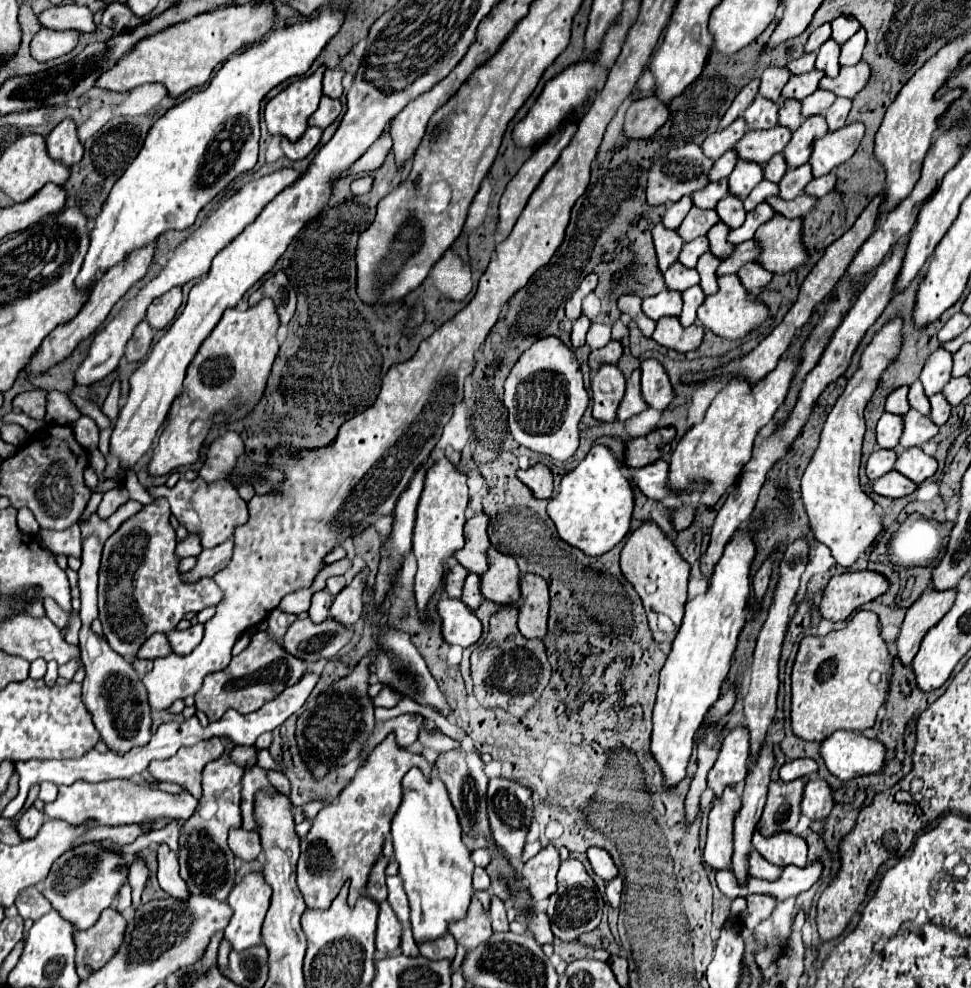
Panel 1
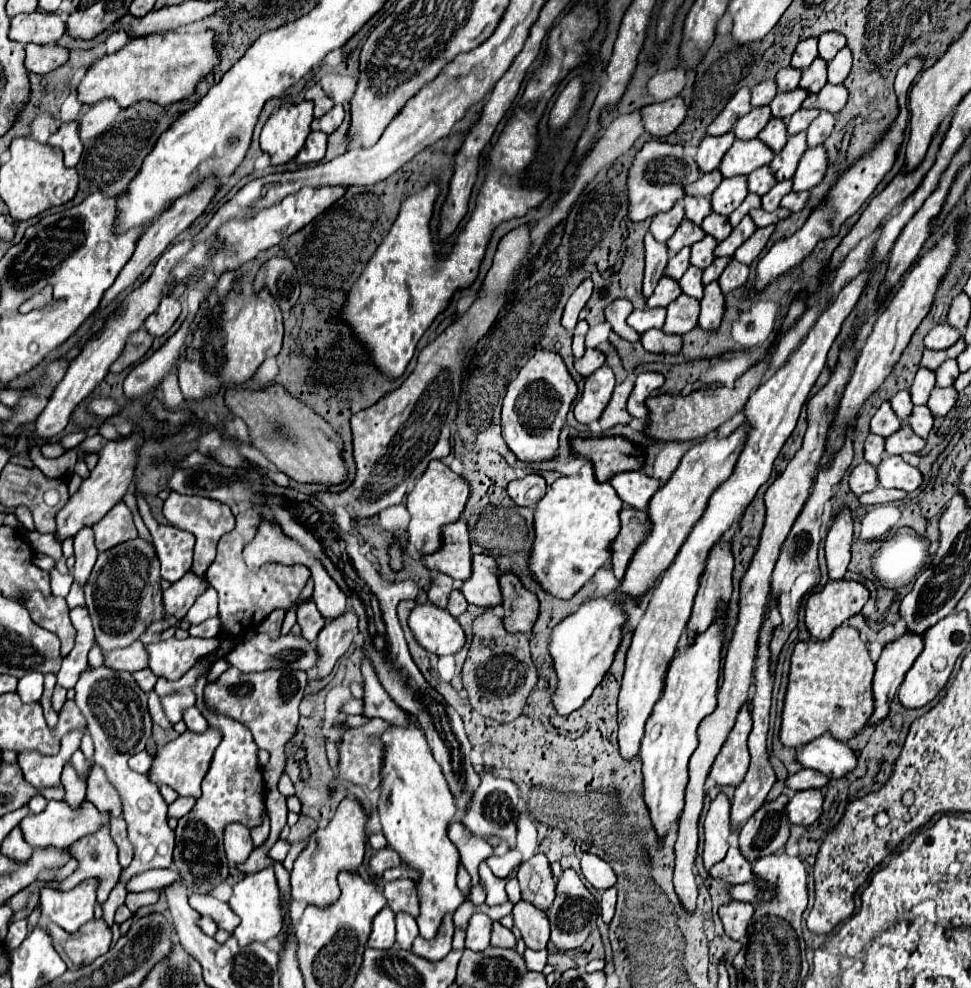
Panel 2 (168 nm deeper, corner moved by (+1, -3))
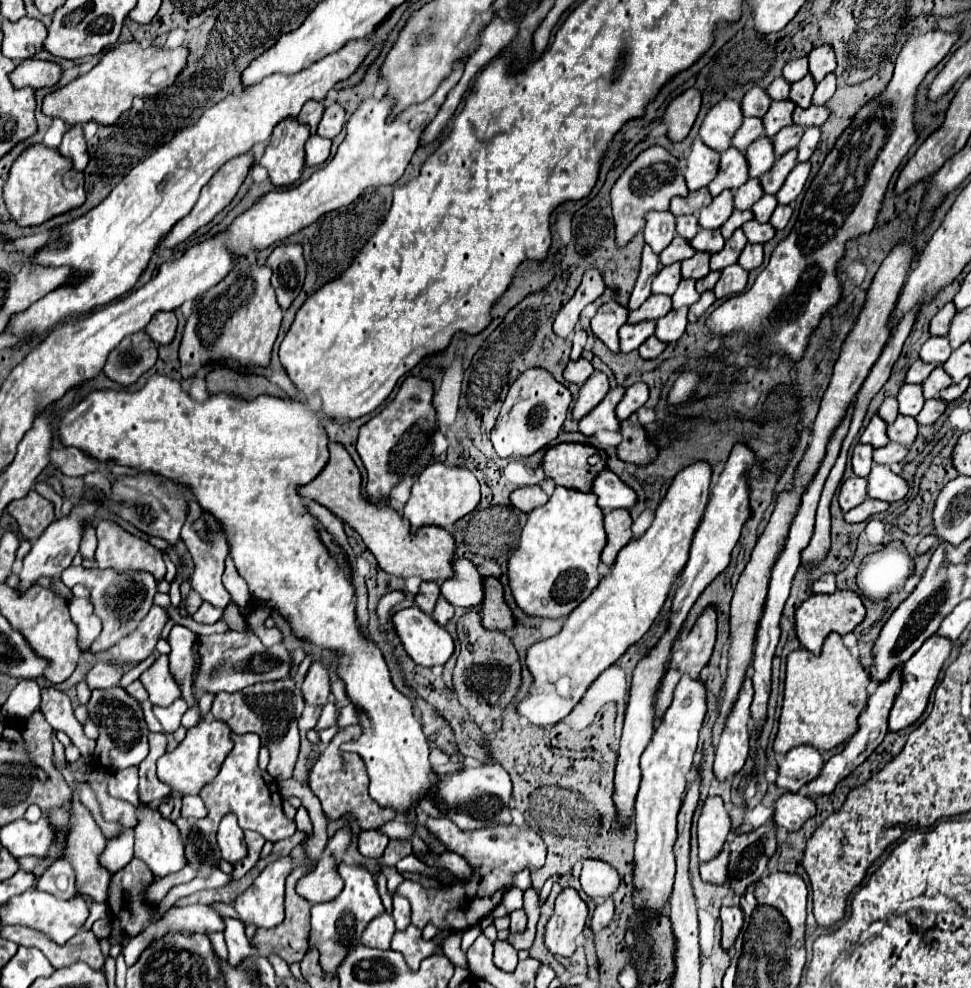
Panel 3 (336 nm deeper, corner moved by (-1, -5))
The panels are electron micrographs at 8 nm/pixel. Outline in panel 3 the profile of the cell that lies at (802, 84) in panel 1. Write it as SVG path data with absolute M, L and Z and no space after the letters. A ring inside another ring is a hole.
M787 99L787 101L779 101L779 103L771 103L767 115L763 117L763 129L767 137L777 135L783 127L791 125L791 113L793 113L795 105Z

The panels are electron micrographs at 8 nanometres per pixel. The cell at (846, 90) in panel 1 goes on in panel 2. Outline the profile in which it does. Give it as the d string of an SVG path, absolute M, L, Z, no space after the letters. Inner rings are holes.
M827 83L819 93L809 95L805 99L805 107L809 107L809 109L811 107L827 109L831 113L839 113L845 107L847 99L849 99L849 91L847 91L847 87L843 83L839 83L839 85L829 85Z

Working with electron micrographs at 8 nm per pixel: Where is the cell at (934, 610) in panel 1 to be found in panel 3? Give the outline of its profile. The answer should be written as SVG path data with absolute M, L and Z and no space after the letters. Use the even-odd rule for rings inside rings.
M895 669L887 681L883 681L883 683L877 685L875 693L871 695L871 699L869 699L869 703L867 703L867 709L865 709L865 711L861 713L861 717L859 717L859 729L857 729L857 733L849 739L849 743L845 745L845 749L843 749L839 755L833 755L833 757L825 763L823 771L819 773L819 777L813 779L811 783L807 783L807 789L809 789L811 795L823 795L823 793L827 795L827 793L831 793L841 779L845 779L849 773L853 773L853 771L881 745L883 737L887 735L887 715L889 715L891 703L895 701L895 695L897 695L897 691L899 691L899 687L901 687L901 675L899 675L899 671L901 671L901 669Z

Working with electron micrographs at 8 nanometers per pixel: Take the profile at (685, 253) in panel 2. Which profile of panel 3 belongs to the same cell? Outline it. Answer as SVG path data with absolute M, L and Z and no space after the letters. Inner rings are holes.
M671 265L671 267L663 267L657 277L653 279L651 285L651 293L653 295L673 295L675 287L679 285L679 265Z

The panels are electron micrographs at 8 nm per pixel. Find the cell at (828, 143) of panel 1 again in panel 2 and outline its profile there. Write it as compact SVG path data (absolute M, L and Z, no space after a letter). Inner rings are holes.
M823 145L807 149L793 175L793 191L805 191L819 185L827 173L827 165L829 159Z

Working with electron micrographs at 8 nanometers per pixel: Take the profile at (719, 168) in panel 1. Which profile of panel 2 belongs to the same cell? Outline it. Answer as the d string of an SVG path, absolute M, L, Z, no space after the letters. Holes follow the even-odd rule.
M719 169L711 171L711 173L703 173L701 179L697 183L691 183L689 187L685 187L687 195L697 195L697 197L709 197L717 187L719 183L723 181L723 175Z

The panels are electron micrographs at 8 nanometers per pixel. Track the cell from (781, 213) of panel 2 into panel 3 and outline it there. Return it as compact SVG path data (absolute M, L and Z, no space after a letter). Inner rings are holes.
M747 221L745 225L743 225L743 231L745 231L745 237L747 237L747 241L749 243L767 243L769 239L773 239L773 235L775 235L775 229L769 225L769 223L755 223L755 221Z

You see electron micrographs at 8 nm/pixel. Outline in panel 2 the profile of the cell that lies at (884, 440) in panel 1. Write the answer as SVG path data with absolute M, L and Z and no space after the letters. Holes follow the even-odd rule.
M869 433L867 441L865 441L865 459L871 465L879 465L883 459L883 453L885 453L885 437Z

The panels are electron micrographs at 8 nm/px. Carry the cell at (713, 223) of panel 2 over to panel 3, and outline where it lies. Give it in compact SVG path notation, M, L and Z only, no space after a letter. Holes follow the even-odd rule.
M715 229L715 231L699 231L699 233L689 241L689 245L691 245L695 251L717 253L719 249L723 249L725 239L721 237L721 231L719 231L719 229Z

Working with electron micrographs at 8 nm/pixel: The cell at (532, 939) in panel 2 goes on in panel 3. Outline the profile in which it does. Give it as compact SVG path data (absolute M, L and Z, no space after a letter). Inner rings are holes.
M519 909L519 911L511 911L511 927L509 927L509 931L511 933L521 933L523 929L525 929L525 925L527 925L527 915L525 915L525 911L523 909Z

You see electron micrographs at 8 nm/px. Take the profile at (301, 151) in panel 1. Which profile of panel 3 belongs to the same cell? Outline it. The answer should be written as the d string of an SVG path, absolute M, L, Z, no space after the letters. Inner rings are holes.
M311 135L305 143L305 163L309 167L315 167L315 165L323 165L327 159L329 159L329 153L331 153L331 141L329 139L323 139L319 135Z

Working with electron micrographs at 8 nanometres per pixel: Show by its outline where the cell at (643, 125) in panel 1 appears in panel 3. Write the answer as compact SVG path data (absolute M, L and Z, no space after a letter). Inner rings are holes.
M695 87L687 89L669 103L663 123L669 127L667 135L671 141L683 141L687 137L697 119L699 109L701 109L701 91Z

